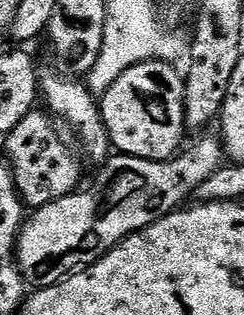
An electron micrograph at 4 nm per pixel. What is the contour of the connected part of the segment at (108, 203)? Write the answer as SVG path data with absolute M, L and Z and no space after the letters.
M216 135L205 136L202 140L197 140L189 149L186 147L184 151L173 157L172 160L144 160L143 158L135 158L134 156L123 156L120 154L113 154L108 157L100 165L101 173L97 176L97 181L94 182L93 188L89 188L84 192L84 190L78 190L73 192L67 198L59 198L55 202L51 202L47 206L36 209L32 213L33 217L26 219L21 226L21 232L17 236L17 269L21 272L21 279L25 281L26 285L30 289L36 290L39 288L46 288L51 286L55 282L65 279L65 277L70 276L72 272L80 272L83 268L90 268L94 262L99 258L103 258L106 254L113 249L120 240L125 240L131 234L135 234L139 230L143 230L147 226L151 226L157 220L163 219L168 216L171 212L176 212L186 203L185 200L188 196L192 197L196 193L197 187L203 182L207 182L207 178L211 178L211 174L215 174L217 169L222 167L223 164L223 149L221 147L221 141Z

